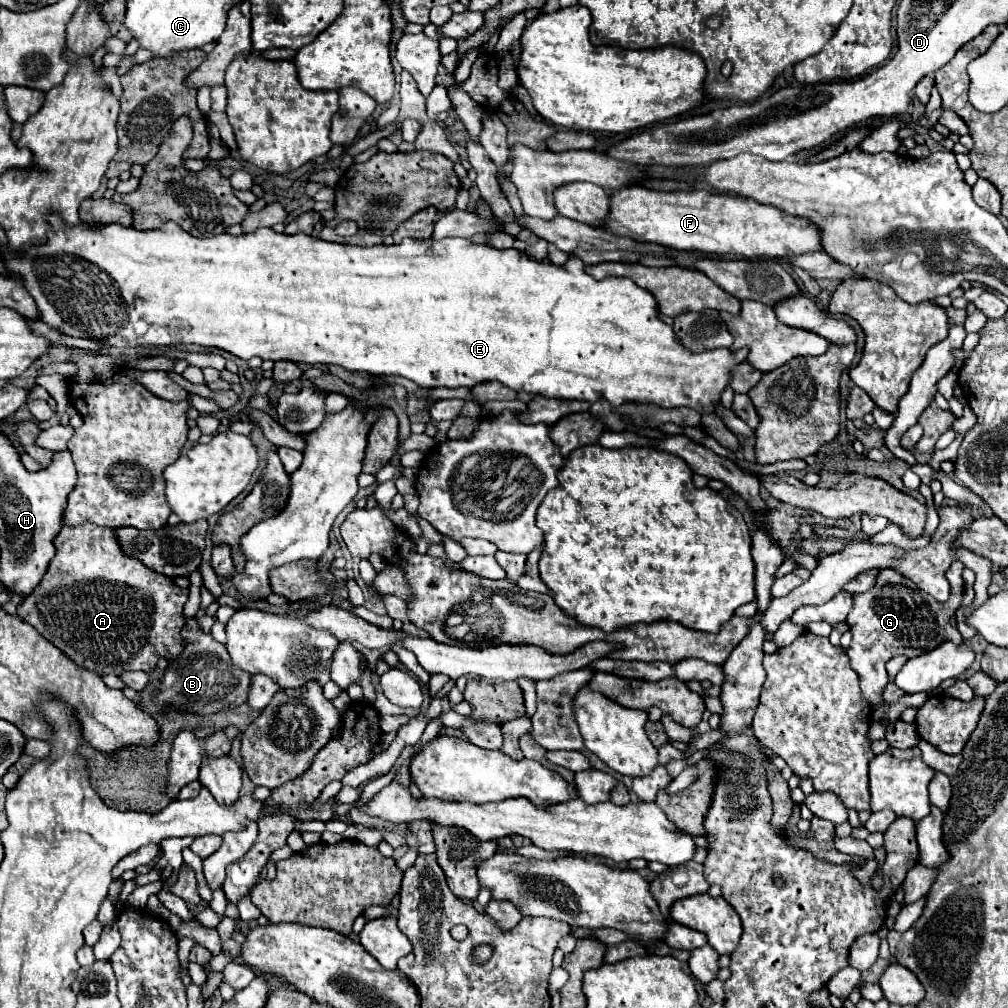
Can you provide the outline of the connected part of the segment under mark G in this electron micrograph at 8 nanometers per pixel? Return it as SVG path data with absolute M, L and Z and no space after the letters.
M952 561L946 573L946 579L950 581L950 587L952 587L950 599L946 603L936 601L934 597L918 589L912 579L904 577L902 573L896 573L894 569L880 571L876 585L870 591L854 595L854 605L846 621L852 631L852 645L846 653L850 657L852 669L860 675L862 697L872 707L878 707L884 703L882 693L886 683L882 679L882 667L886 665L888 659L896 655L918 657L922 653L936 649L944 641L952 641L954 645L962 643L962 635L958 633L958 629L950 625L950 617L960 607L962 593L964 593L962 571L964 571L964 563Z

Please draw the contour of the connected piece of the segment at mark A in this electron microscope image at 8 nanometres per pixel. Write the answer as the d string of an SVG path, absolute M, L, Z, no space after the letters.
M62 523L60 533L54 537L54 545L56 557L50 561L42 583L32 591L32 595L28 595L28 599L22 601L22 605L18 603L18 617L22 621L30 623L76 665L94 673L120 675L136 669L150 671L156 667L160 657L174 659L182 651L182 605L188 601L188 589L176 587L174 579L148 569L142 561L136 561L136 557L128 557L116 541L116 529L92 523L78 527Z

